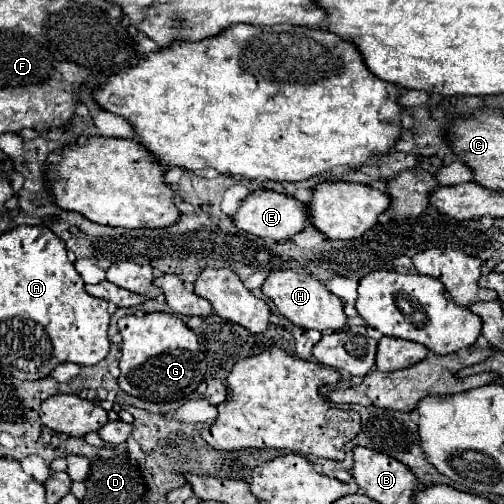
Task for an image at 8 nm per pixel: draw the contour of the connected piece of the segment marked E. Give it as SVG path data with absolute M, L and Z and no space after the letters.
M264 190L260 194L250 192L242 204L238 206L236 214L232 214L232 222L236 224L236 228L258 236L258 238L272 238L272 240L288 240L292 238L296 232L300 232L302 228L310 226L310 214L306 210L306 206L298 200L294 200L292 196L286 194L278 194L274 190Z

